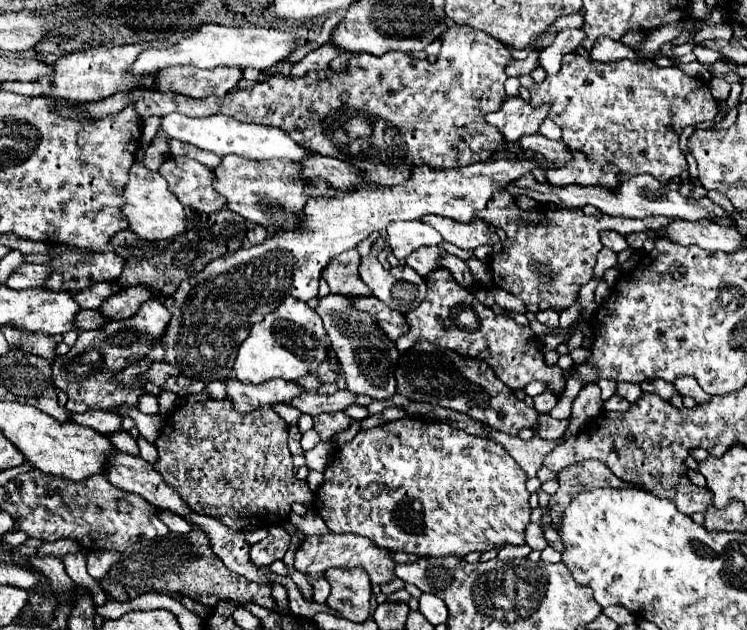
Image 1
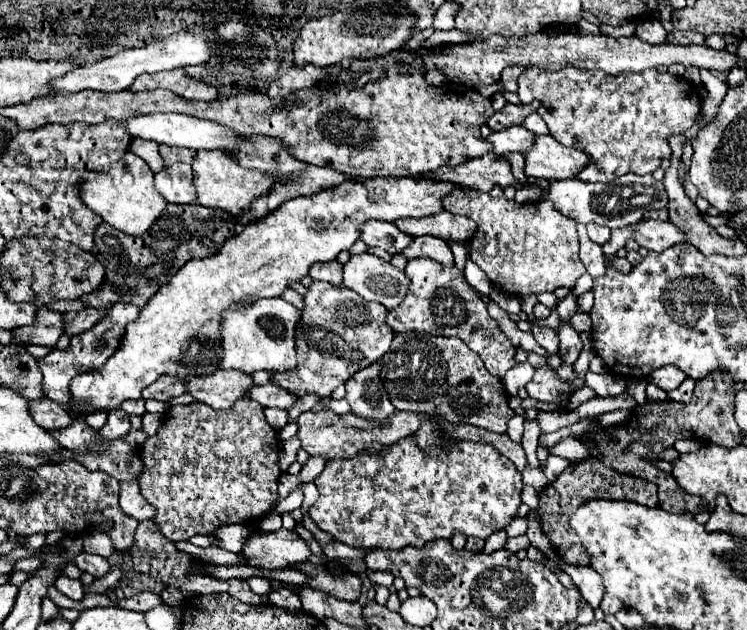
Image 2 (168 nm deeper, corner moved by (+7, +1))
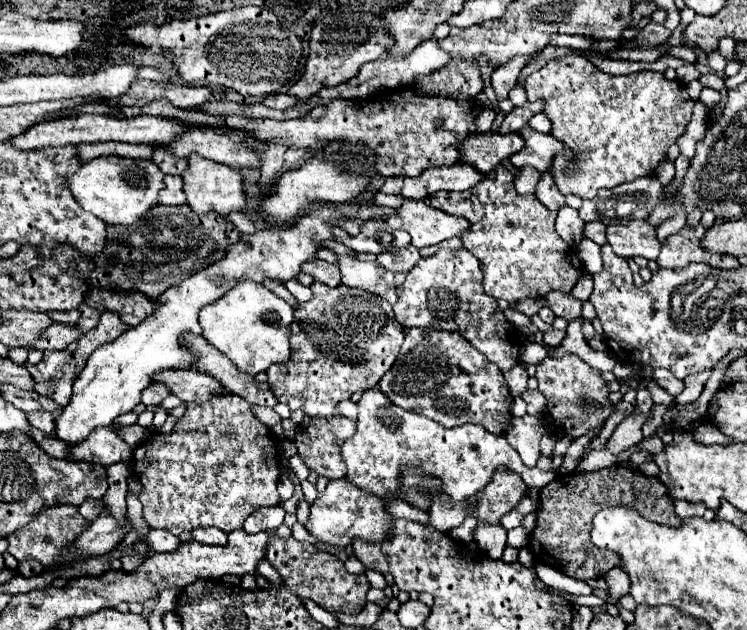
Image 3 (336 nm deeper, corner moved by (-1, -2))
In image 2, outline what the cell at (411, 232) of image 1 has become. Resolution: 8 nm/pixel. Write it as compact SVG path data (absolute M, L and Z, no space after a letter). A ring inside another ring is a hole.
M366 221L362 225L360 239L368 247L380 247L390 255L402 253L412 243L412 237L408 237L408 233L400 231L394 223L388 221Z

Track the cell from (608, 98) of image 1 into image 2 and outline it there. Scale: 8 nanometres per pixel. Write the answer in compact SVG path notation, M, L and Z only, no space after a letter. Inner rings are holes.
M570 65L538 73L532 67L520 75L518 87L522 103L532 103L534 99L542 103L538 113L556 141L592 155L590 165L578 175L580 181L612 183L626 173L654 173L664 159L672 157L668 137L690 129L702 111L702 97L696 85L656 69L606 75Z

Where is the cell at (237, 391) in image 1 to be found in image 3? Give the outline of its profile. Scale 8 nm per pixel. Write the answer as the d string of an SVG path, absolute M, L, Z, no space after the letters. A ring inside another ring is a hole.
M194 368L160 372L160 376L156 376L156 384L164 384L166 388L170 388L172 394L176 394L184 402L202 404L206 400L212 400L212 396L224 394L222 384L216 378L196 372Z

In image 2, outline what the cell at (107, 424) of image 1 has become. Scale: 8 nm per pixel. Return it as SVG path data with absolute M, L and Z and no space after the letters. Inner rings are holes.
M44 399L44 401L30 401L30 413L34 417L34 421L48 429L48 431L56 431L56 429L64 429L68 425L74 423L74 417L70 411L66 411L62 405Z

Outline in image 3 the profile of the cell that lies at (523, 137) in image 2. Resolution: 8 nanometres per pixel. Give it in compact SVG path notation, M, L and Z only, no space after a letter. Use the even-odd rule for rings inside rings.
M484 132L472 134L460 144L460 162L472 164L478 172L490 172L504 158L510 158L524 146L524 140L516 134Z

